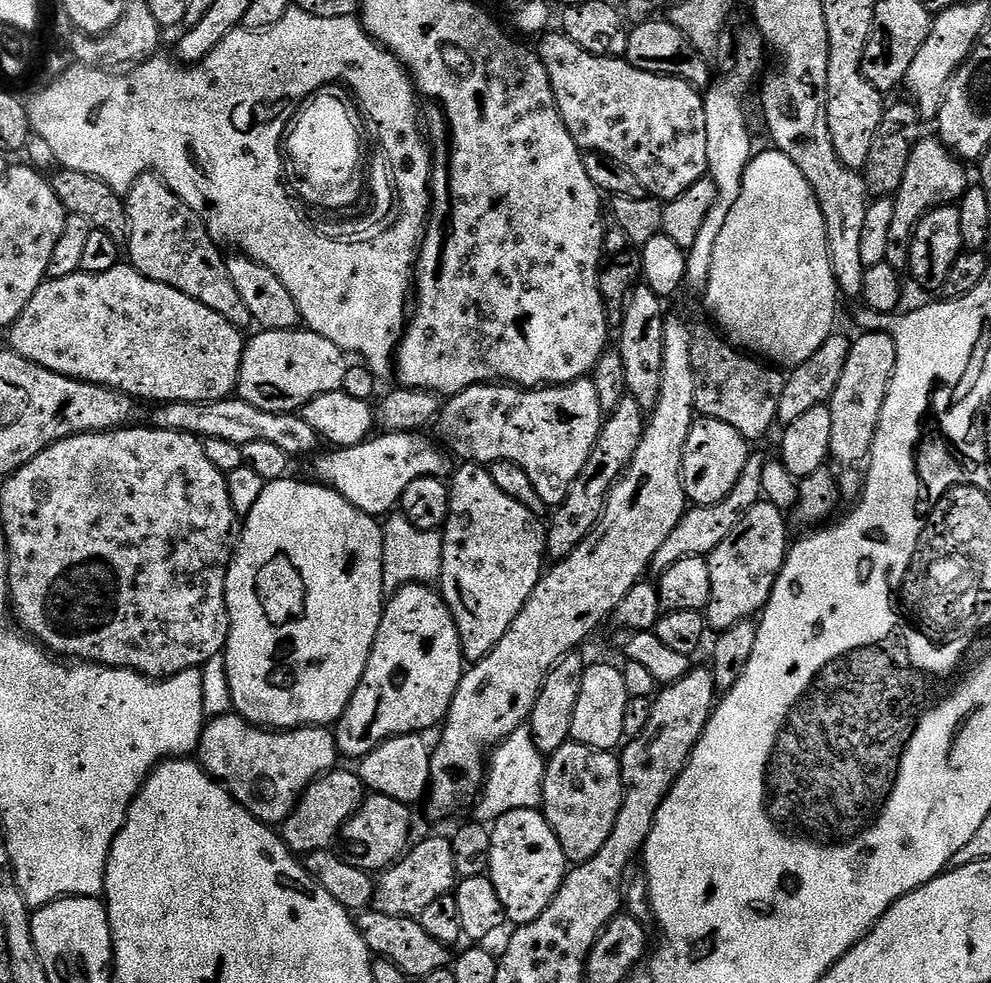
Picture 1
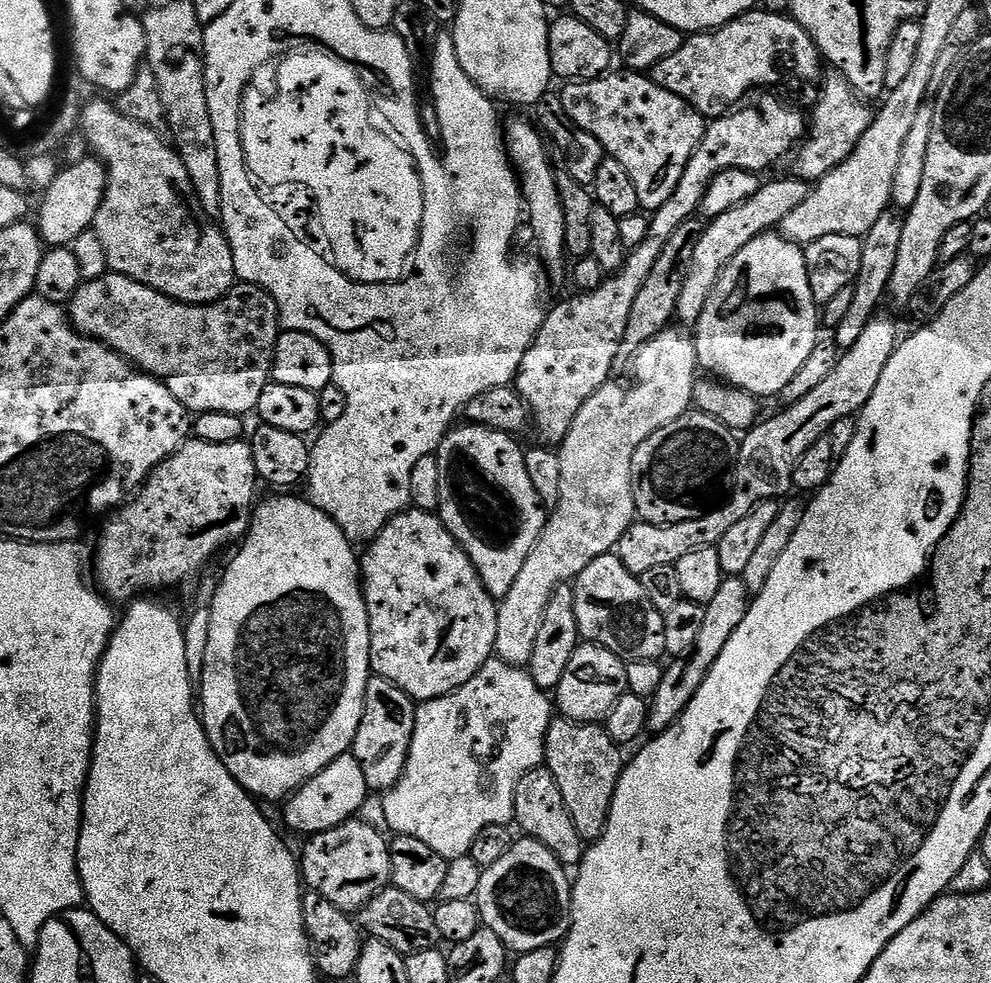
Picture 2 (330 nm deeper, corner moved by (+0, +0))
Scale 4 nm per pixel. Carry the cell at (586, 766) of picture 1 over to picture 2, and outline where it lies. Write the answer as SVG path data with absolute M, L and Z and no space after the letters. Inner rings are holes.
M547 767L530 770L526 778L518 782L518 790L514 794L514 824L517 829L520 827L524 831L521 833L527 839L542 842L542 846L546 846L546 850L550 850L550 854L554 854L560 864L576 866L584 859L585 840L579 836L570 810L563 801L558 782Z

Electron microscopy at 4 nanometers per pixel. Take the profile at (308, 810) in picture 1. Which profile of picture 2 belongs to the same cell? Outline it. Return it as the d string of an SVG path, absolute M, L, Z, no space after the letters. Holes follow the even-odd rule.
M360 819L347 820L330 830L307 837L308 845L298 856L303 883L311 891L322 894L326 902L334 902L338 910L349 914L359 913L392 883L389 841L383 831L380 833L374 825Z

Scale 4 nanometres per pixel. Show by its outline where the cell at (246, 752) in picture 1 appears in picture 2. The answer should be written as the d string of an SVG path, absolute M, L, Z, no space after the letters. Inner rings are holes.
M345 754L334 758L326 770L314 774L310 782L306 782L297 792L293 792L283 801L284 824L292 832L304 832L305 837L315 836L318 832L325 832L342 822L353 819L356 812L370 799L366 786L366 777L362 774L362 766L358 766L358 758Z

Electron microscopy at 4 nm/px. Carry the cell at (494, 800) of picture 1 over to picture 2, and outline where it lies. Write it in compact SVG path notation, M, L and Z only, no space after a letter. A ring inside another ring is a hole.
M499 658L485 662L482 670L478 670L478 674L474 674L474 678L470 678L470 682L466 682L466 686L458 686L458 690L454 690L442 698L423 701L416 709L414 738L410 742L410 754L406 758L406 770L399 782L382 796L384 820L388 823L389 828L387 831L397 836L418 838L418 842L430 846L430 850L434 850L434 854L442 854L442 858L447 861L469 855L474 846L474 838L478 838L479 832L486 830L486 826L511 825L513 823L514 794L518 790L518 782L522 782L522 778L526 778L526 774L530 770L539 768L545 763L544 747L546 746L547 730L553 719L554 704L549 693L543 692L534 682L532 675L523 667L507 664L506 661Z

